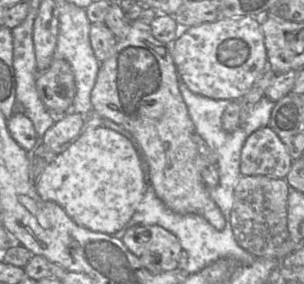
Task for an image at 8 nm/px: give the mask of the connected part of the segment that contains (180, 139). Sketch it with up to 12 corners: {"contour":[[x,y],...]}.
{"contour":[[130,22],[91,92],[166,207],[225,218],[197,168],[172,54]]}

